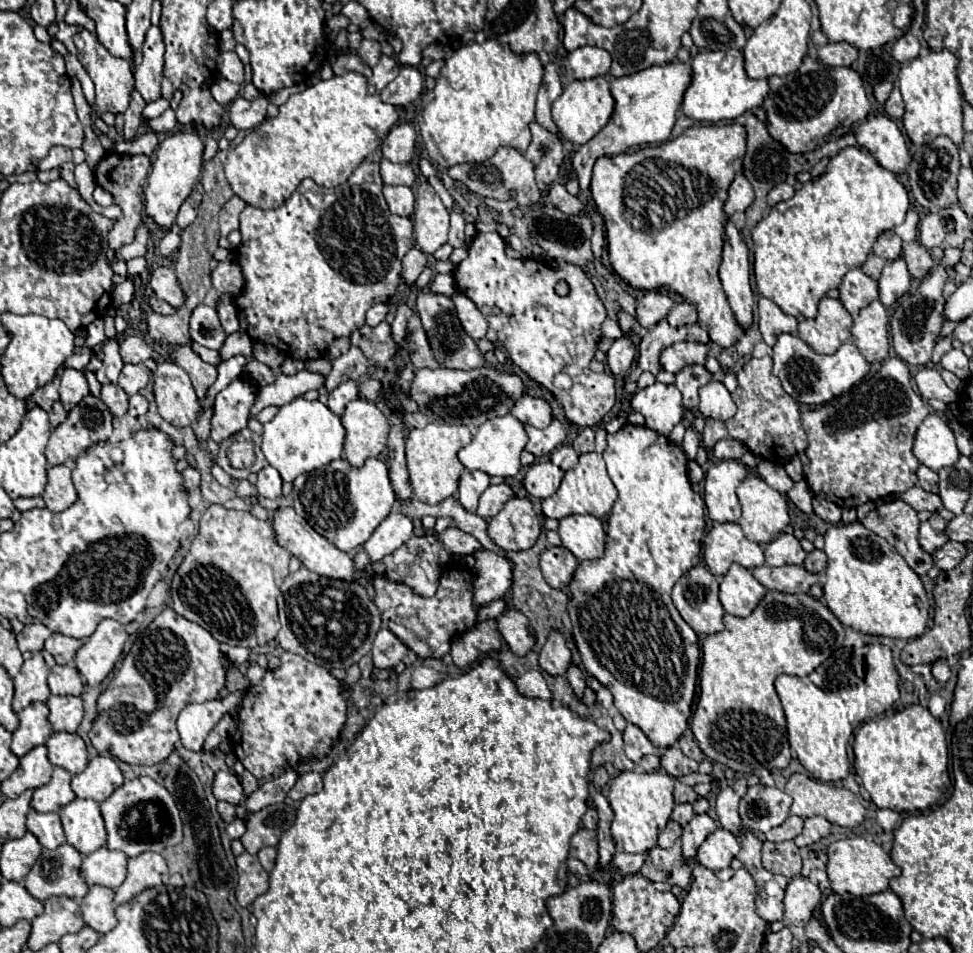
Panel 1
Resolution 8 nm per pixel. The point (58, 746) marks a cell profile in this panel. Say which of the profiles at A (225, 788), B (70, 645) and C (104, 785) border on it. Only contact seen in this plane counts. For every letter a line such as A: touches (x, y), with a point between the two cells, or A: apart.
A: apart
B: apart
C: touches (83, 769)

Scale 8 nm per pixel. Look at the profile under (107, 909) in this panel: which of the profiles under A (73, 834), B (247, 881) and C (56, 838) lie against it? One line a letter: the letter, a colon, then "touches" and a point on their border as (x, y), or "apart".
A: apart
B: apart
C: apart

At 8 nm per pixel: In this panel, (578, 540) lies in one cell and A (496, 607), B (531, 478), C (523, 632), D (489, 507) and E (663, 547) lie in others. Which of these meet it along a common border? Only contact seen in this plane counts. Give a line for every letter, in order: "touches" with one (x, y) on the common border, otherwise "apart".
A: apart
B: apart
C: apart
D: apart
E: touches (605, 546)

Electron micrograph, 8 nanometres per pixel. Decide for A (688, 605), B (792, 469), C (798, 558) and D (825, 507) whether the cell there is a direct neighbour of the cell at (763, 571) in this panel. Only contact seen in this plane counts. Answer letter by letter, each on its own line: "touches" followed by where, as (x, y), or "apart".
A: apart
B: apart
C: touches (783, 565)
D: apart

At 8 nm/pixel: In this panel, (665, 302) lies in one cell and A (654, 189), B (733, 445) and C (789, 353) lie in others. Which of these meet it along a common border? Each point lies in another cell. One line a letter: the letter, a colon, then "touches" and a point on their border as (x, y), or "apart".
A: touches (659, 289)
B: apart
C: apart

